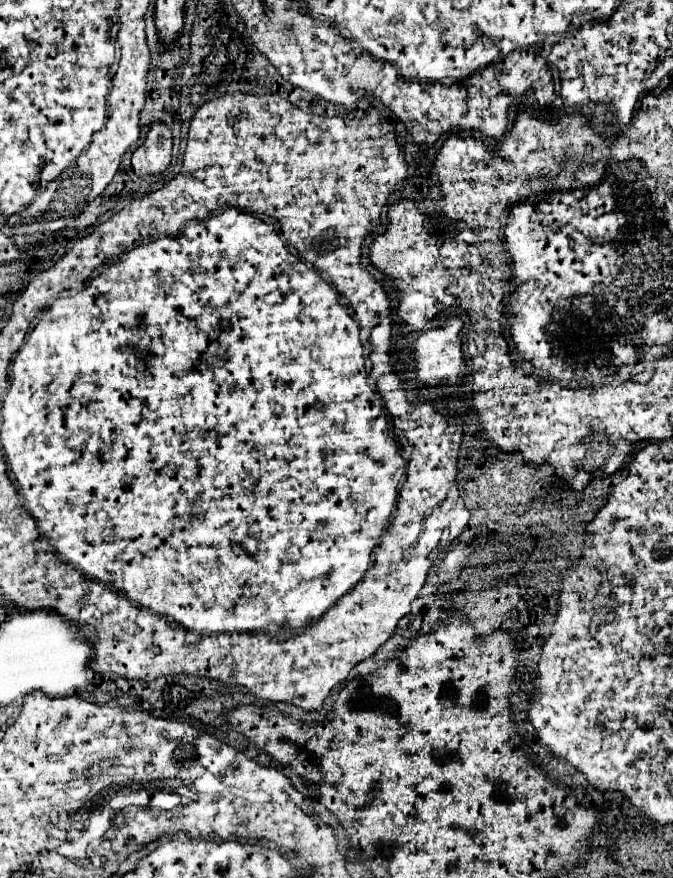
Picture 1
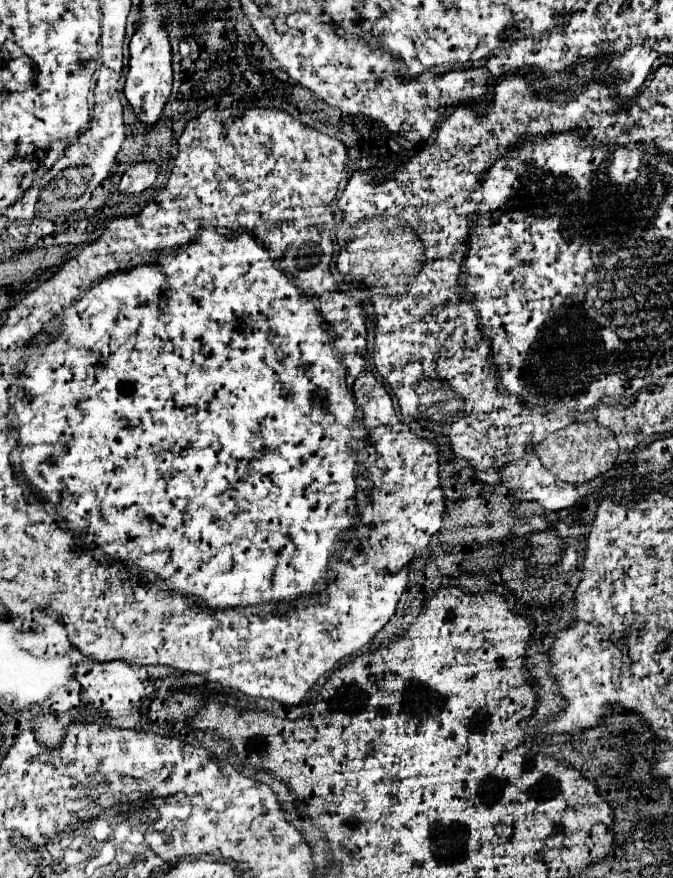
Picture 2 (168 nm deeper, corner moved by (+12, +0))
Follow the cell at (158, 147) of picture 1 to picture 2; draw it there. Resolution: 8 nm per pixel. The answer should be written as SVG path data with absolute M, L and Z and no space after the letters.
M142 161L142 163L134 163L130 169L126 169L126 173L122 175L120 181L120 193L124 195L138 195L144 189L148 189L158 175L158 167L154 161Z

